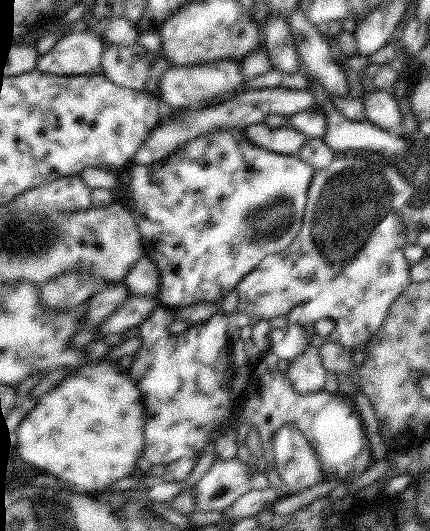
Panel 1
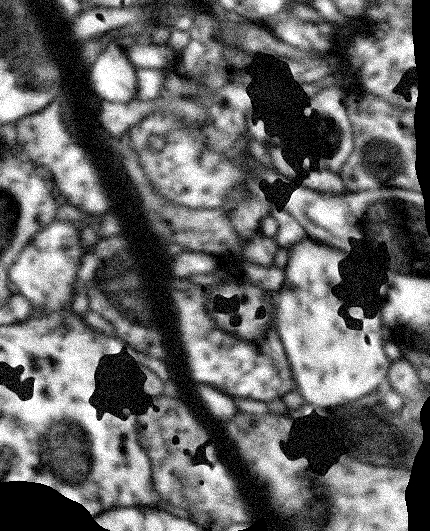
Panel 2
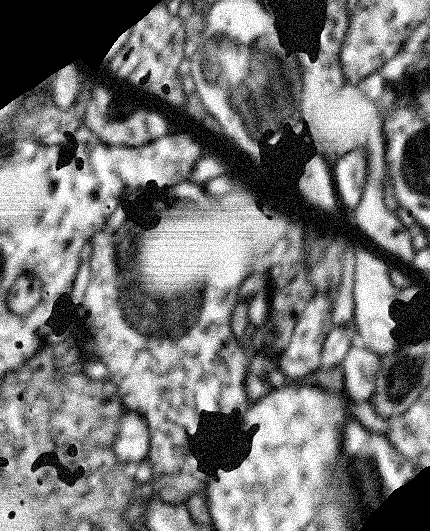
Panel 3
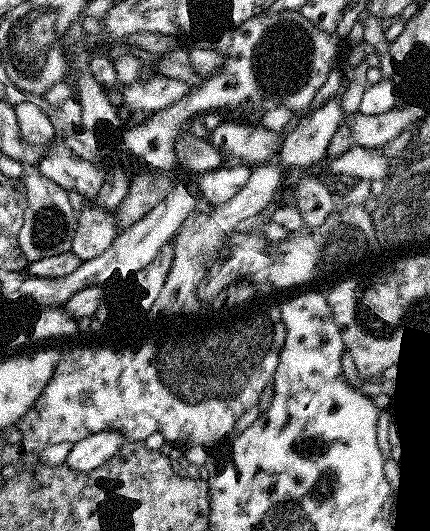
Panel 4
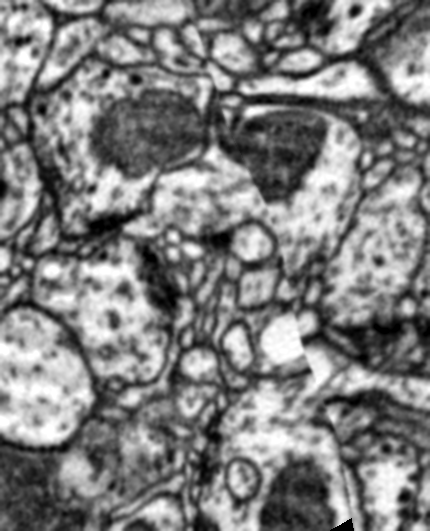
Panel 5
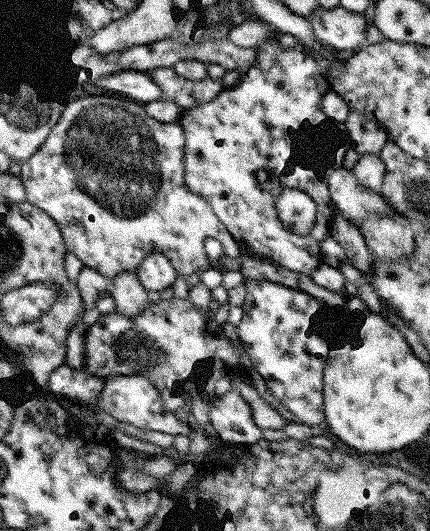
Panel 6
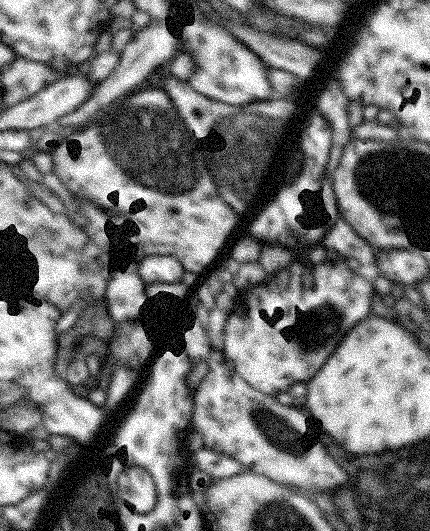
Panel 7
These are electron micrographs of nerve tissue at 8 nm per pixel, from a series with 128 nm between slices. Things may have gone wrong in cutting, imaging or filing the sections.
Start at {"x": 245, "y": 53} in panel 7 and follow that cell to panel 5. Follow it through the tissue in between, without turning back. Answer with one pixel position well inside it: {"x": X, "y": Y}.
{"x": 171, "y": 55}

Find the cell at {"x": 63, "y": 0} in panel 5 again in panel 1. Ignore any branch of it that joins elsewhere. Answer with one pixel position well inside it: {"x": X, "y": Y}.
{"x": 183, "y": 86}

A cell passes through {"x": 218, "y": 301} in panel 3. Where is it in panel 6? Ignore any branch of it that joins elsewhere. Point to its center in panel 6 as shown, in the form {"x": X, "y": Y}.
{"x": 183, "y": 348}

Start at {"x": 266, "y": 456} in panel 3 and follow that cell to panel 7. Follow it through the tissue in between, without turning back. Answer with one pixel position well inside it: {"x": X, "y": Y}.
{"x": 376, "y": 390}

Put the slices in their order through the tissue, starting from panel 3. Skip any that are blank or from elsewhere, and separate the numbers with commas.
3, 4, 2, 6, 1, 5, 7

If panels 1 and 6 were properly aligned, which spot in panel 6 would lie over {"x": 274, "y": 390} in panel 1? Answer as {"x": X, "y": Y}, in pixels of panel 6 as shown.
{"x": 164, "y": 325}

